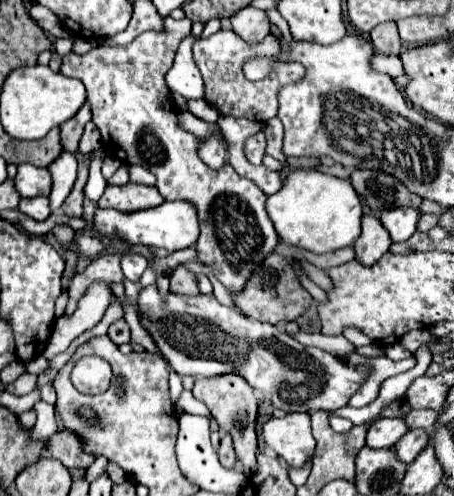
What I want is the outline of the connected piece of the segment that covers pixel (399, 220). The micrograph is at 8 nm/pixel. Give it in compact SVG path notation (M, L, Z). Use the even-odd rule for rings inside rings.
M389 209L381 213L381 223L389 231L393 243L403 243L415 233L419 209Z

